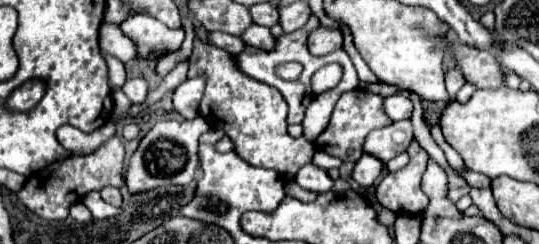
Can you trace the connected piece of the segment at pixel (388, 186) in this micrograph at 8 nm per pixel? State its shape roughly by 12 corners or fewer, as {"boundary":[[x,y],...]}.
{"boundary":[[413,140],[409,164],[377,186],[379,204],[399,214],[429,206],[421,192],[427,152]]}

